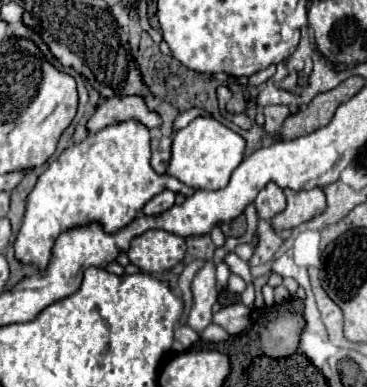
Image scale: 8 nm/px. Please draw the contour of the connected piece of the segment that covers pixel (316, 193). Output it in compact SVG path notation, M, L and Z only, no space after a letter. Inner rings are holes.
M290 188L284 190L288 198L288 206L284 212L272 218L272 226L276 232L284 228L296 228L316 216L320 216L326 210L326 194L322 188L312 188L312 190L300 190L294 192Z

